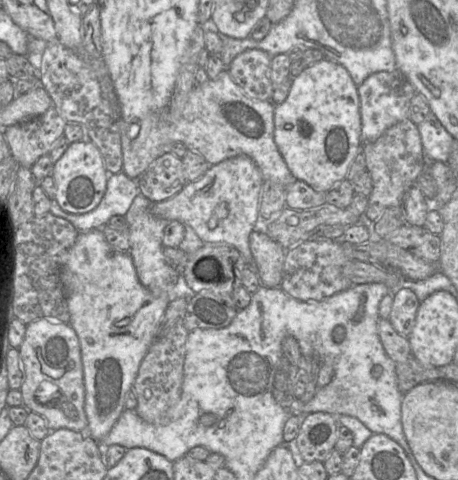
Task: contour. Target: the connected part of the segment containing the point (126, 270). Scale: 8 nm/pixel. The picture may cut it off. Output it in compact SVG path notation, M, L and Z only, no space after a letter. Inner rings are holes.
M102 229L80 232L66 254L61 268L61 281L70 314L68 324L76 332L80 343L87 434L99 442L111 431L125 410L126 394L133 389L140 364L156 339L158 327L169 303L182 295L177 292L151 293L147 290L137 277L129 253L114 249L106 241Z

